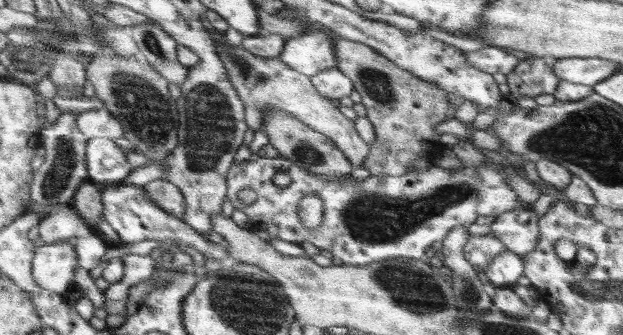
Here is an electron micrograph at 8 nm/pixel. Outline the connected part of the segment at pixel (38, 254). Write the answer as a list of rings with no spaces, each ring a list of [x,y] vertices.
[[[72,241],[45,243],[35,248],[31,278],[38,287],[64,294],[74,283],[78,256]]]

